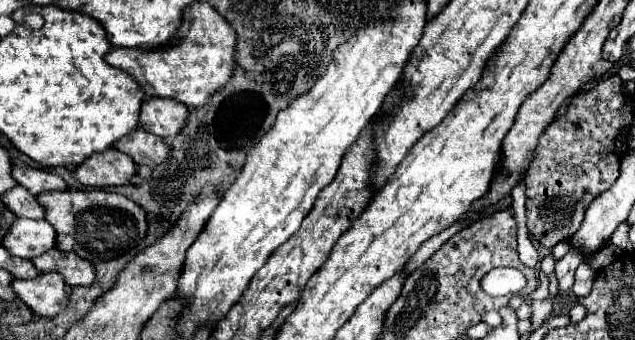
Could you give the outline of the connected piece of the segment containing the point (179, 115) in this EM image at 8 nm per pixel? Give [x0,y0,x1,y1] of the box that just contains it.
[140,98,188,138]

